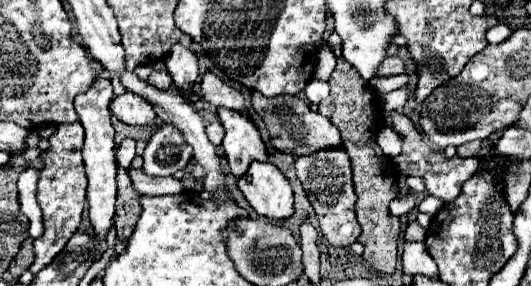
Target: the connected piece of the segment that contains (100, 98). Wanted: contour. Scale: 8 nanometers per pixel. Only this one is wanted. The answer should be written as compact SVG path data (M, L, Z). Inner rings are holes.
M100 76L92 88L74 100L74 108L80 116L80 122L86 130L84 138L84 148L82 148L82 158L84 158L84 168L88 176L88 190L86 190L86 200L88 200L88 216L94 228L94 236L98 240L104 240L108 236L108 230L112 228L114 222L114 200L116 200L116 158L114 158L114 128L110 124L110 110L108 104L112 100L112 84L108 76Z

